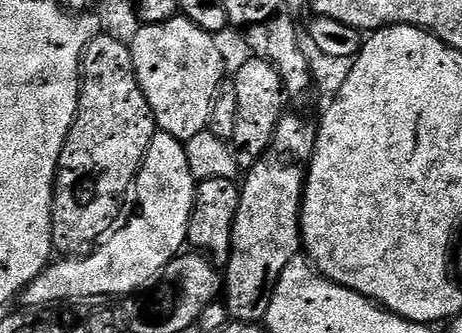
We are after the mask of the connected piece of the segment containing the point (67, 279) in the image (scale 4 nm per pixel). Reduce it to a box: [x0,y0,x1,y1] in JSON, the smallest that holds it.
[21,132,196,311]

